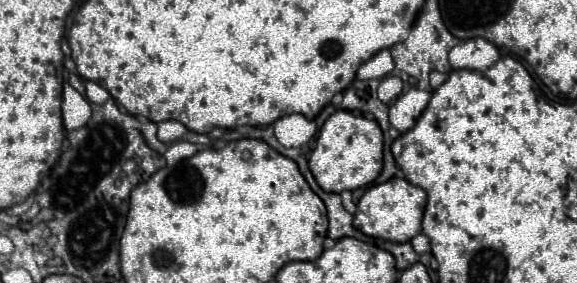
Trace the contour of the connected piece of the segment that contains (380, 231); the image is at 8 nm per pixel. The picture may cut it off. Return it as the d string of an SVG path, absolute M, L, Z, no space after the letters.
M391 178L383 184L371 186L359 200L355 212L355 228L367 236L383 238L391 242L409 242L415 234L421 232L421 218L425 212L427 194L423 188L413 186L403 178Z

